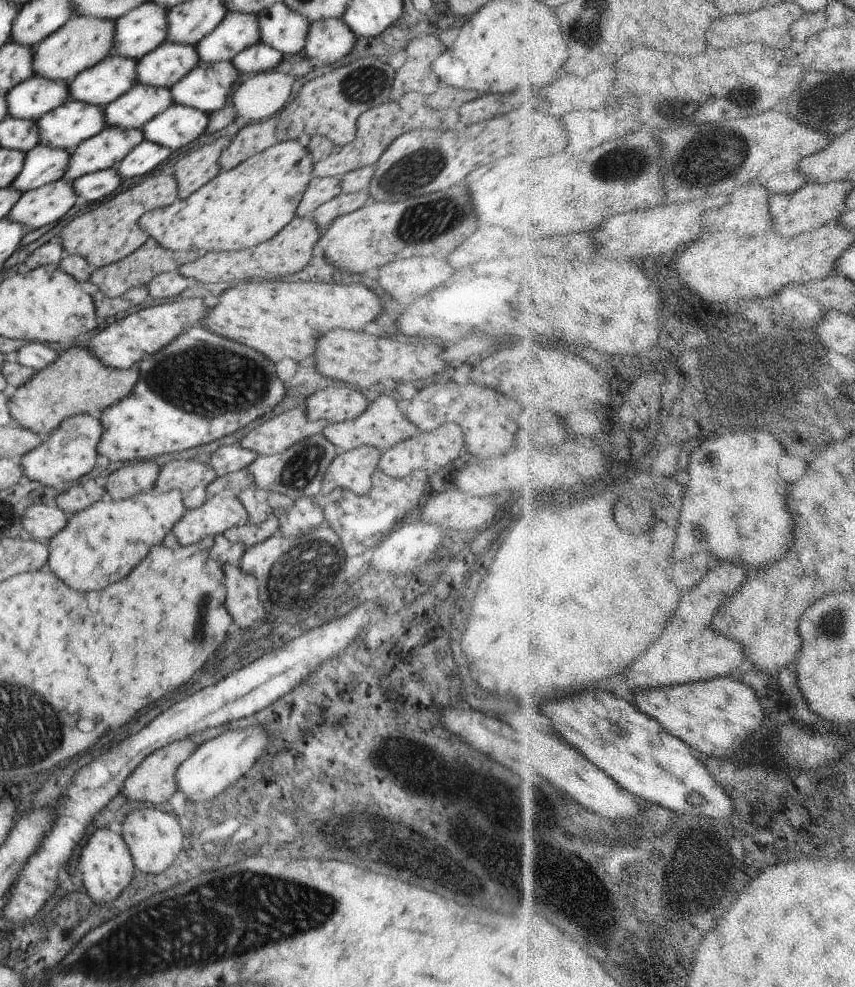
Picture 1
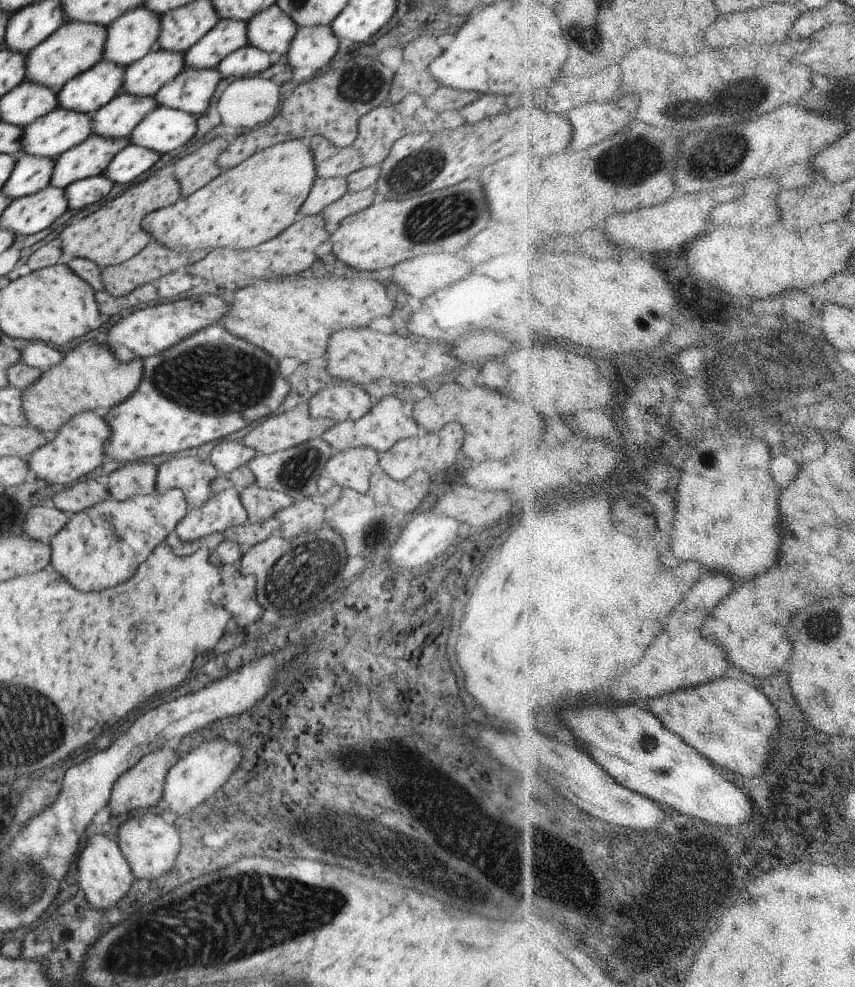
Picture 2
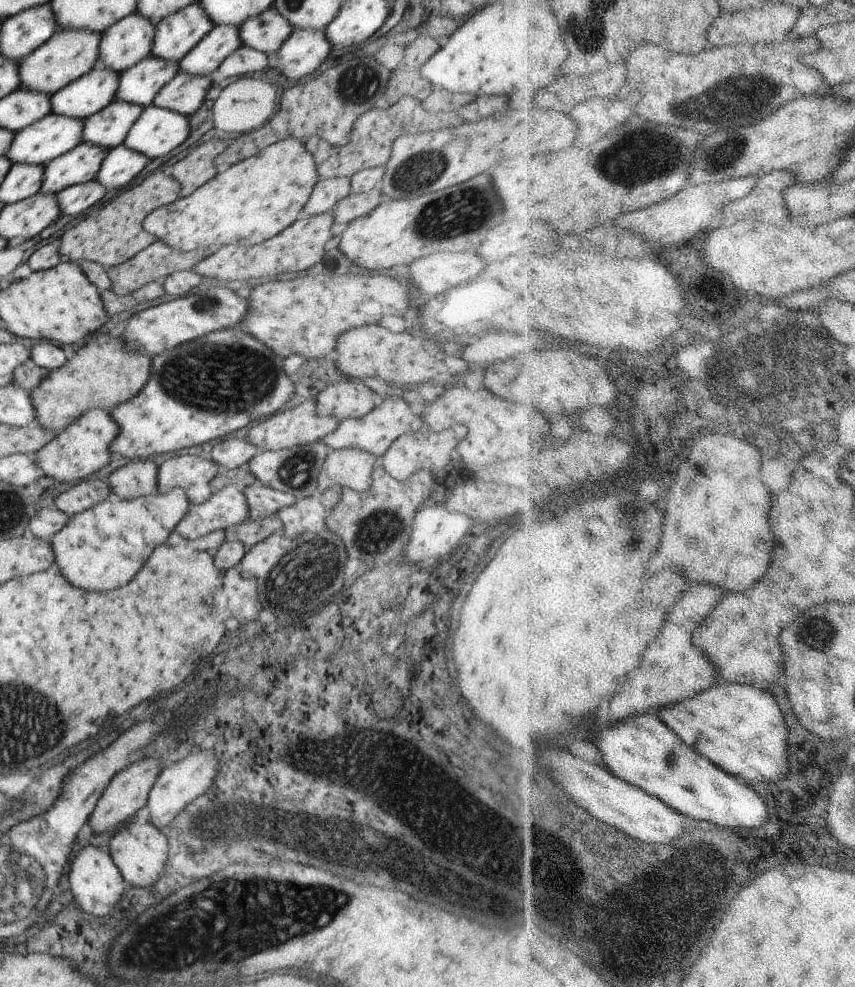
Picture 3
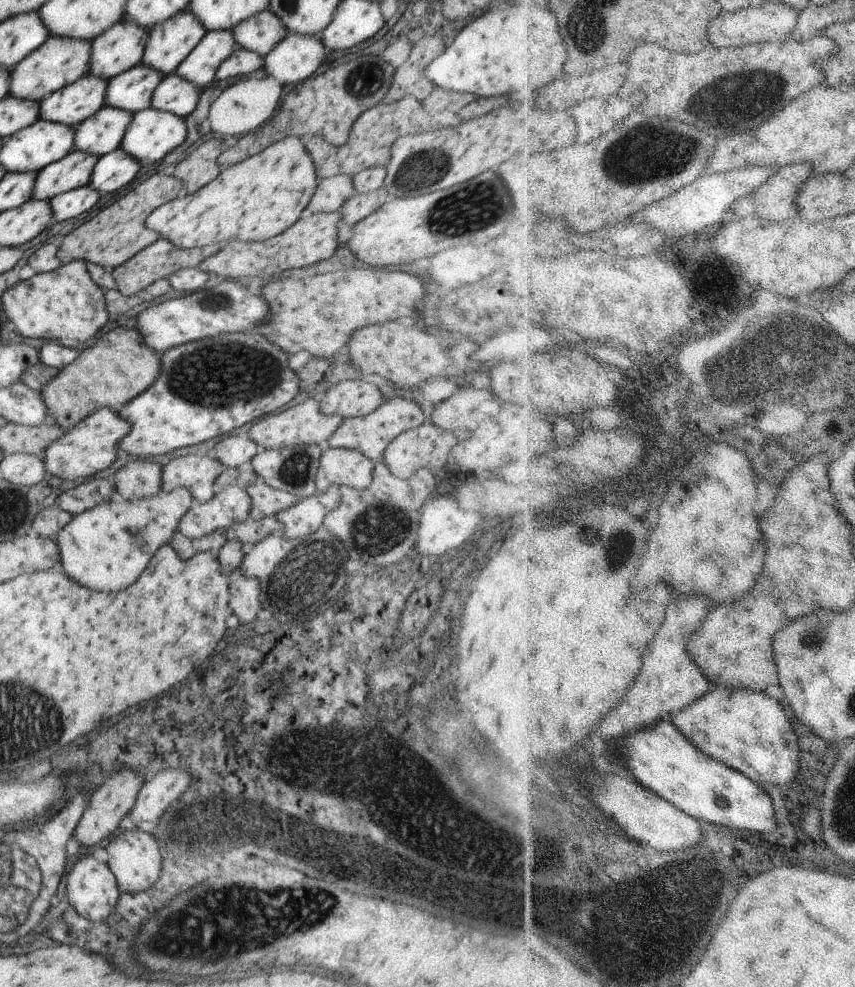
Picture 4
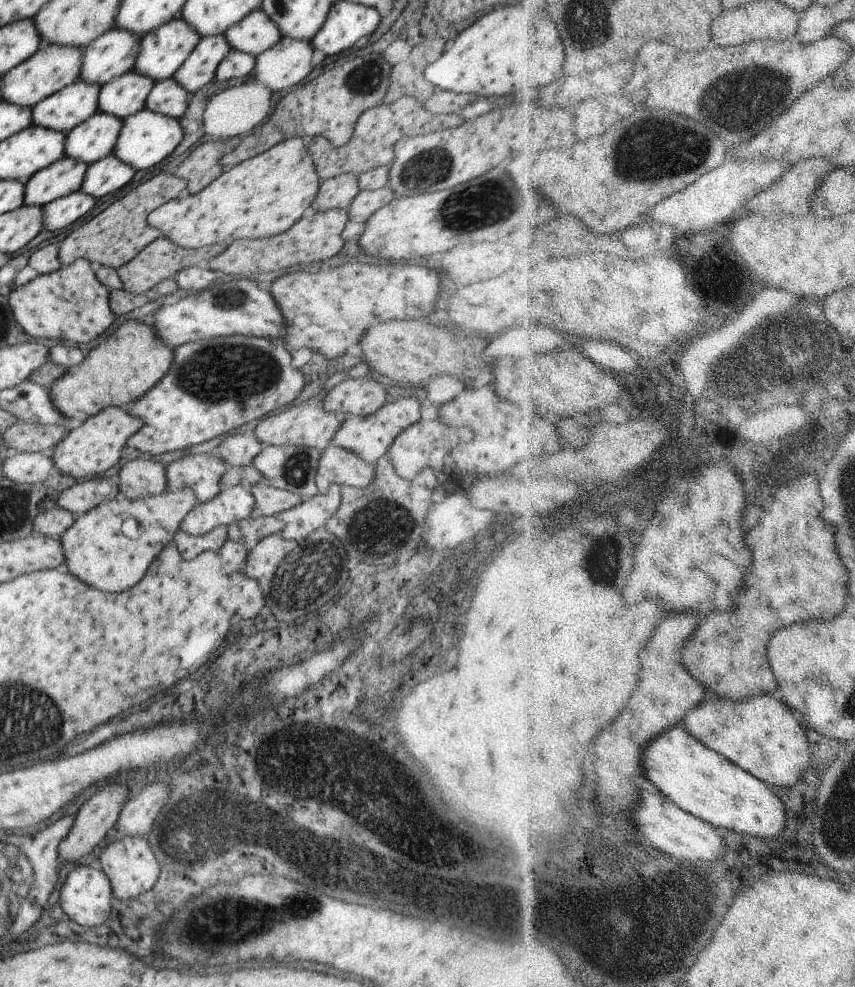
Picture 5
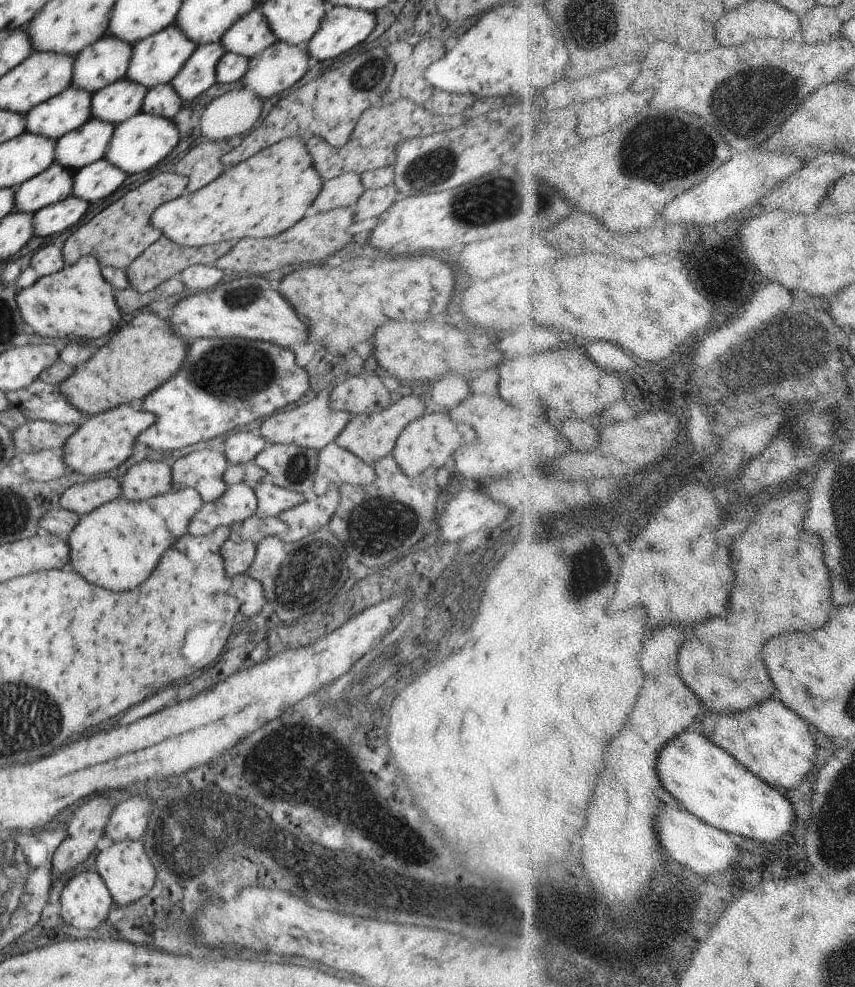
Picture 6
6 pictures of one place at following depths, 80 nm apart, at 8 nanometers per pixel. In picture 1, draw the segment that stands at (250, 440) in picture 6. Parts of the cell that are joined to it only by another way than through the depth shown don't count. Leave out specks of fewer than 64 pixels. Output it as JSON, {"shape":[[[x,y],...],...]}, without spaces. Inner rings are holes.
{"shape":[[[240,442],[219,447],[210,458],[210,466],[217,477],[237,473],[238,470],[249,466],[258,456],[257,452],[244,448]]]}

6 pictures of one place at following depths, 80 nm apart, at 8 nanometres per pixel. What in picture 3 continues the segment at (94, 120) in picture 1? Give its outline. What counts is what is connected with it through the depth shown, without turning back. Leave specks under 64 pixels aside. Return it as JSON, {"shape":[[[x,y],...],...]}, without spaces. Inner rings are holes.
{"shape":[[[50,112],[41,120],[16,132],[5,156],[13,164],[36,164],[36,166],[46,166],[52,160],[63,156],[66,152],[70,152],[70,150],[73,150],[83,142],[83,127],[84,120],[58,116],[58,114],[52,114],[52,112]]]}

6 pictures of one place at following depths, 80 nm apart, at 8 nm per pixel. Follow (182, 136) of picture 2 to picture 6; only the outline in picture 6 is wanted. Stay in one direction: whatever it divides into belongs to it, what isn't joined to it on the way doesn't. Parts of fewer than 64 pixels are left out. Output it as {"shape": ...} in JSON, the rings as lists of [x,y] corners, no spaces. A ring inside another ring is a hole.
{"shape":[[[144,111],[116,126],[104,158],[129,175],[144,172],[160,164],[180,142],[180,132],[174,120],[154,116]]]}

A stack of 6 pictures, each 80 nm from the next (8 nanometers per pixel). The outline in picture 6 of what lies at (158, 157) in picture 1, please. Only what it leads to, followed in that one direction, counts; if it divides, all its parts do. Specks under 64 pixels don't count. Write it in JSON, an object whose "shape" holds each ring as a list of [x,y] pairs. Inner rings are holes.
{"shape":[[[102,157],[76,172],[72,195],[89,203],[108,198],[124,184],[128,176],[126,171]]]}

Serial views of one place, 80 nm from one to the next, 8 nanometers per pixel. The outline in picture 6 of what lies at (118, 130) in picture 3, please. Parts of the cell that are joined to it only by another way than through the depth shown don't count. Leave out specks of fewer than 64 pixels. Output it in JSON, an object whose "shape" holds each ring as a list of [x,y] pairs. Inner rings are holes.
{"shape":[[[91,117],[82,126],[61,136],[56,143],[56,163],[80,170],[107,153],[116,126]]]}

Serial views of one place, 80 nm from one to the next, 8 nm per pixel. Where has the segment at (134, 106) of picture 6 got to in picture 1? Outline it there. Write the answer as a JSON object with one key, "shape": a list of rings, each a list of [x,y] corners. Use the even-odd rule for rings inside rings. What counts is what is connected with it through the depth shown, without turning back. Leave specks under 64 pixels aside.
{"shape":[[[167,41],[139,60],[137,83],[172,87],[200,63],[196,45]]]}

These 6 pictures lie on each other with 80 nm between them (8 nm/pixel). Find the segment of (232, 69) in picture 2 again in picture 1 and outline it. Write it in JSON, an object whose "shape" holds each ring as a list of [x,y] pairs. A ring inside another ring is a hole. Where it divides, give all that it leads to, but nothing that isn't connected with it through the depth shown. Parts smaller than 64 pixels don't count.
{"shape":[[[257,43],[240,52],[231,62],[239,74],[273,71],[283,62],[284,55],[265,43]]]}

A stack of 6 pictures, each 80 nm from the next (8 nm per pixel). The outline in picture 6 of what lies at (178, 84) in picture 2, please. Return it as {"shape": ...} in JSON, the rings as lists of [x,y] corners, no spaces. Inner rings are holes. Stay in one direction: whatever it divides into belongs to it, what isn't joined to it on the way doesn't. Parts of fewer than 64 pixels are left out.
{"shape":[[[165,83],[147,90],[141,110],[172,120],[182,108],[182,97],[170,83]]]}

